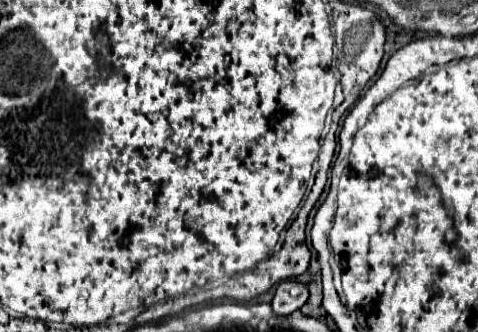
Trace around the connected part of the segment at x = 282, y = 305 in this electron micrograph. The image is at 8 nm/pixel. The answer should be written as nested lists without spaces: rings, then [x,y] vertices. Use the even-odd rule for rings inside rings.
[[[282,281],[276,289],[276,295],[272,299],[272,309],[276,315],[290,315],[298,311],[308,299],[308,289],[304,283],[298,281]],[[296,283],[296,289],[294,289]]]

